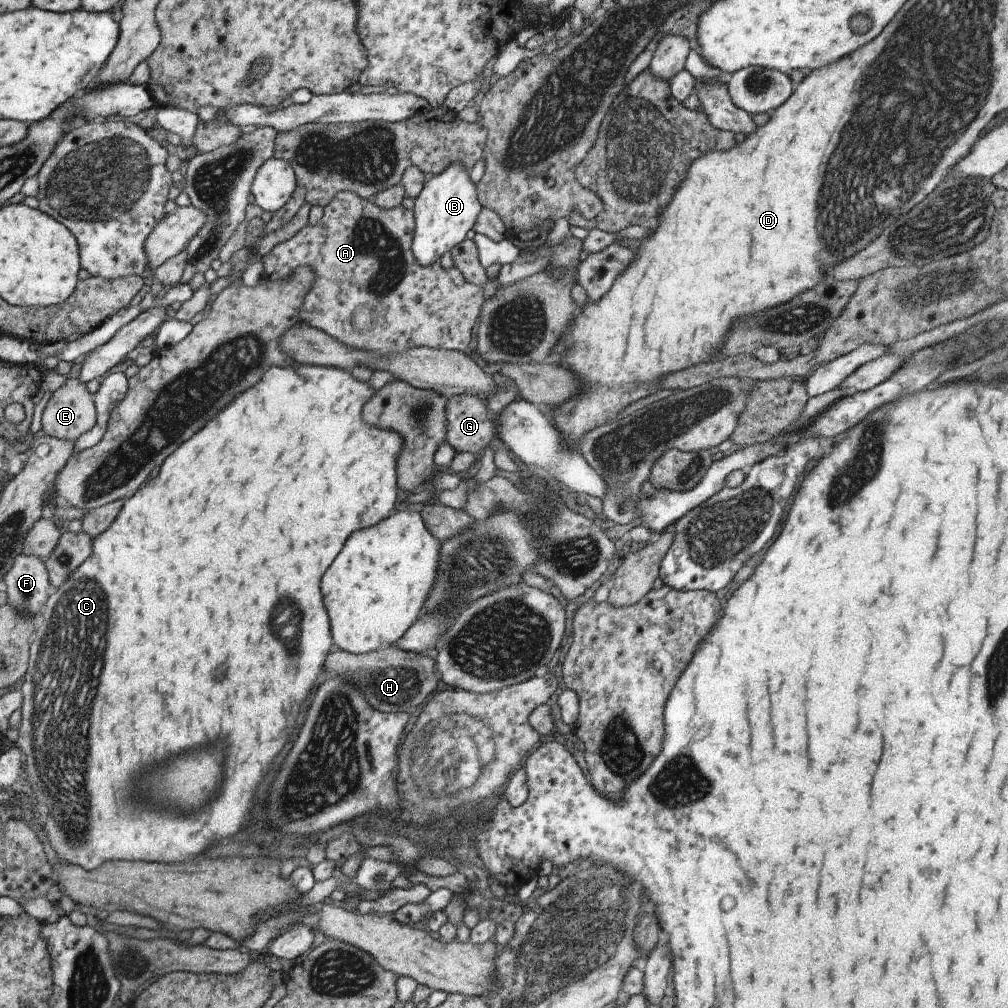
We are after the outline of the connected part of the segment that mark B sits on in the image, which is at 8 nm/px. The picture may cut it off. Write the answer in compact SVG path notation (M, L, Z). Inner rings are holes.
M450 161L444 167L444 170L423 183L412 208L414 233L411 252L420 266L424 267L429 267L435 261L439 262L440 254L451 250L465 238L482 207L478 201L476 184L469 178L463 164Z

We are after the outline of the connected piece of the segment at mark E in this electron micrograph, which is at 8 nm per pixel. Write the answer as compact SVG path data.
M67 378L55 387L41 415L41 430L54 436L75 442L96 421L92 394L78 378Z

